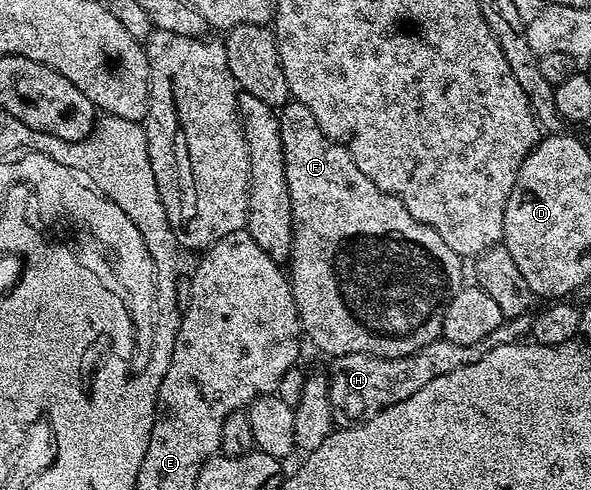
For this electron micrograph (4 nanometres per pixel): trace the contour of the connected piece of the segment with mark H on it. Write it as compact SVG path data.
M531 312L507 318L498 328L490 331L490 335L486 335L484 341L473 345L450 343L441 339L422 347L417 353L398 359L386 359L361 353L351 353L345 357L335 358L331 362L332 373L330 372L328 377L333 426L349 429L374 419L374 415L386 411L386 407L394 407L394 403L402 403L402 399L410 399L410 395L414 395L414 391L419 391L421 387L426 387L430 379L438 379L438 375L450 375L450 371L458 371L458 367L478 363L478 359L494 351L494 347L523 342L531 334L532 319Z

